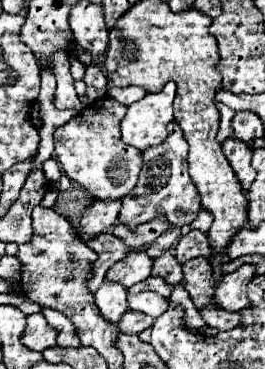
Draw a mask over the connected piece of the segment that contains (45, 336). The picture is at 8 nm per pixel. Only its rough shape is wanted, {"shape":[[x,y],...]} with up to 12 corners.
{"shape":[[40,313],[26,317],[20,341],[44,351],[56,345],[56,329]]}

